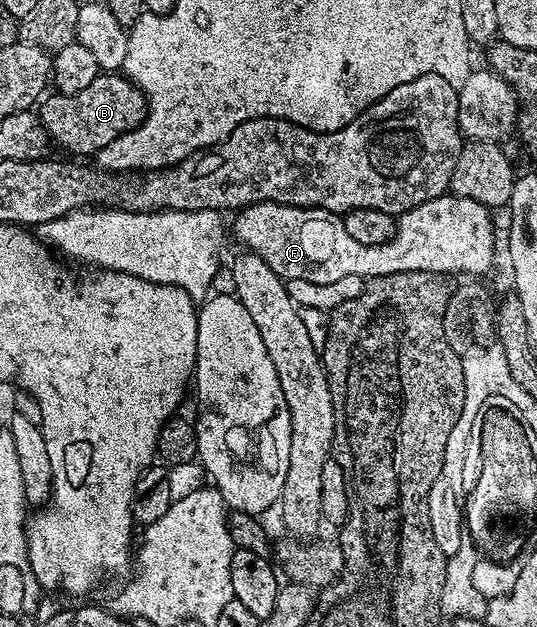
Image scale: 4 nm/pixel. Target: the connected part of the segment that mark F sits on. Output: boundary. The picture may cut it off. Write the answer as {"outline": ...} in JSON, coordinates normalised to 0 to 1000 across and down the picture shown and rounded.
{"outline":[[[831,308],[791,325],[777,325],[765,335],[741,343],[736,375],[717,389],[689,392],[657,383],[642,370],[637,346],[613,335],[575,329],[533,329],[521,322],[480,322],[456,329],[436,343],[438,373],[445,386],[466,404],[486,408],[508,434],[529,447],[583,447],[583,453],[620,453],[641,440],[672,440],[678,447],[724,440],[739,434],[814,434],[834,440],[892,440],[922,418],[922,360],[914,356],[916,337],[888,319],[853,316],[849,309]]]}

